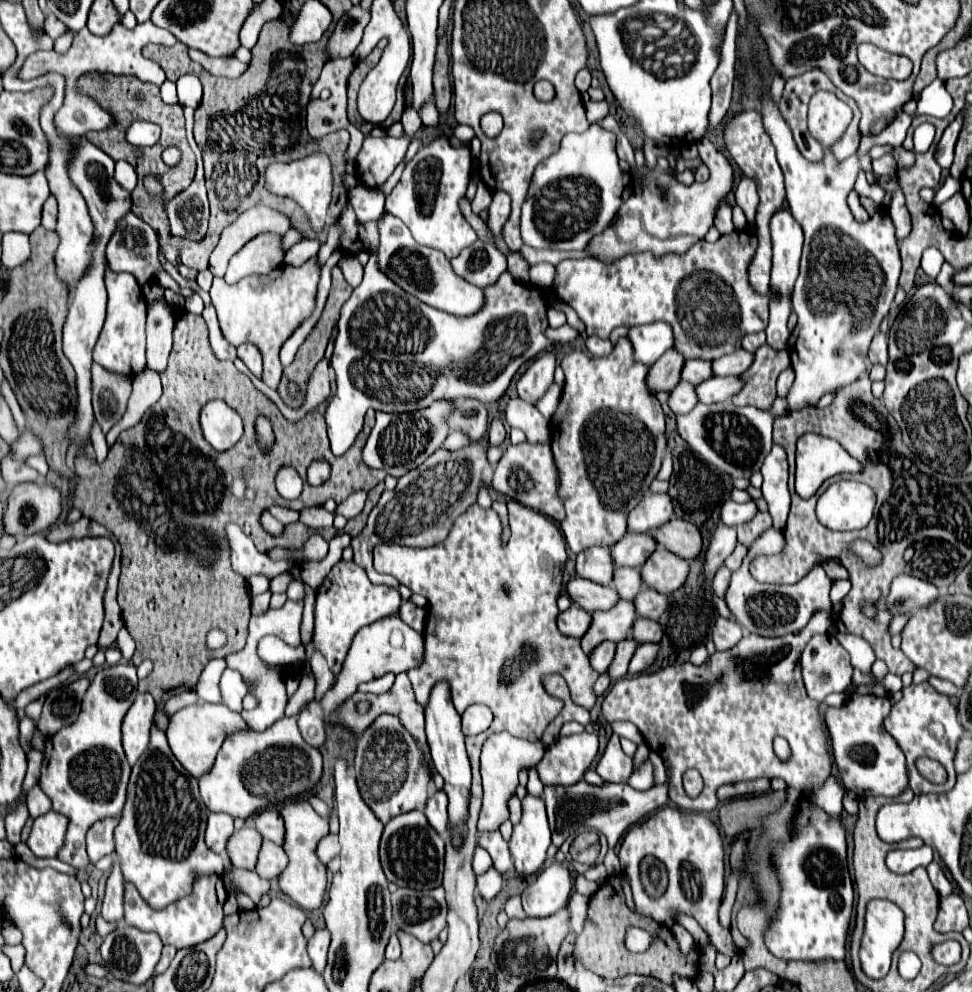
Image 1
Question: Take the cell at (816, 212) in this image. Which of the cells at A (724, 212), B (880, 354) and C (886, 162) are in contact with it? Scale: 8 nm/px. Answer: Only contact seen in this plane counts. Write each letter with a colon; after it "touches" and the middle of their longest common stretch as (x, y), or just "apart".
A: apart
B: touches (869, 347)
C: touches (873, 169)

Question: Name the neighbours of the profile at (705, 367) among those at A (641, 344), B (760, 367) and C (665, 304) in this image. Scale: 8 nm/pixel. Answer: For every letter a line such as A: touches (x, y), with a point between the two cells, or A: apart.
A: apart
B: apart
C: touches (700, 358)

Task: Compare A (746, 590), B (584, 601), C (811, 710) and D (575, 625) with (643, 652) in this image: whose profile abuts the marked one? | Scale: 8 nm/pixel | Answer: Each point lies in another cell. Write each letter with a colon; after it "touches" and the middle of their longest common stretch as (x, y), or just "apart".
A: apart
B: apart
C: touches (639, 673)
D: apart

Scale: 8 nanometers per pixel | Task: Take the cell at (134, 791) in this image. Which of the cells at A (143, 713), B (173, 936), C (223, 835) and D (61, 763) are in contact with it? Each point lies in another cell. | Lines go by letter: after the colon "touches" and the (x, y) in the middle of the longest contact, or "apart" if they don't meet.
A: touches (146, 746)
B: touches (178, 898)
C: touches (204, 839)
D: touches (126, 790)

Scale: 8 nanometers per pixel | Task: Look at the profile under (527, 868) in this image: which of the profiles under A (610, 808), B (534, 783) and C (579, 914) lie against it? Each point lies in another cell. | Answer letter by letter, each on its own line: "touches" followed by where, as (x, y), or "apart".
A: touches (547, 819)
B: touches (535, 796)
C: apart

